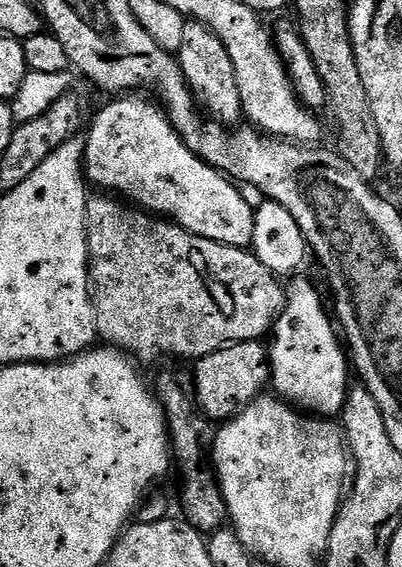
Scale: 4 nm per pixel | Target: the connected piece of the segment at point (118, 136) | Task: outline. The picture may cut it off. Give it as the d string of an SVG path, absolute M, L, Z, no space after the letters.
M130 94L125 98L111 99L114 101L107 108L95 114L90 133L84 136L84 175L87 181L133 202L139 209L169 218L192 234L227 244L229 248L249 249L254 242L255 209L252 204L250 208L249 202L242 197L243 189L211 164L204 163L196 154L192 154L157 103L149 104L136 97Z

